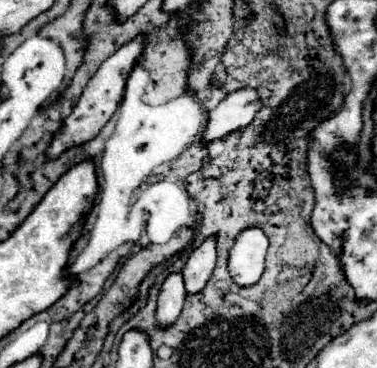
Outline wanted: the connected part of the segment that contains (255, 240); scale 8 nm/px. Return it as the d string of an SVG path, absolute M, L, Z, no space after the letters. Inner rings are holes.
M249 227L241 231L233 251L229 253L229 273L239 287L255 285L265 269L269 239L259 227Z

